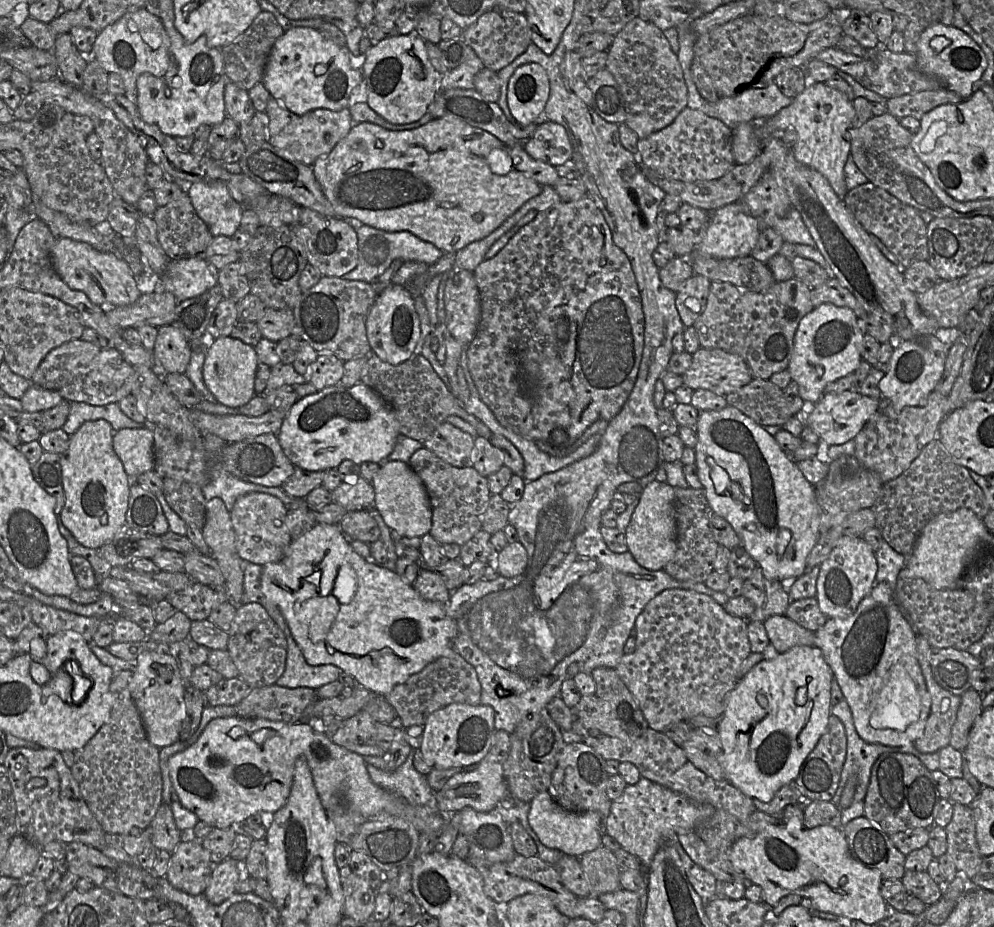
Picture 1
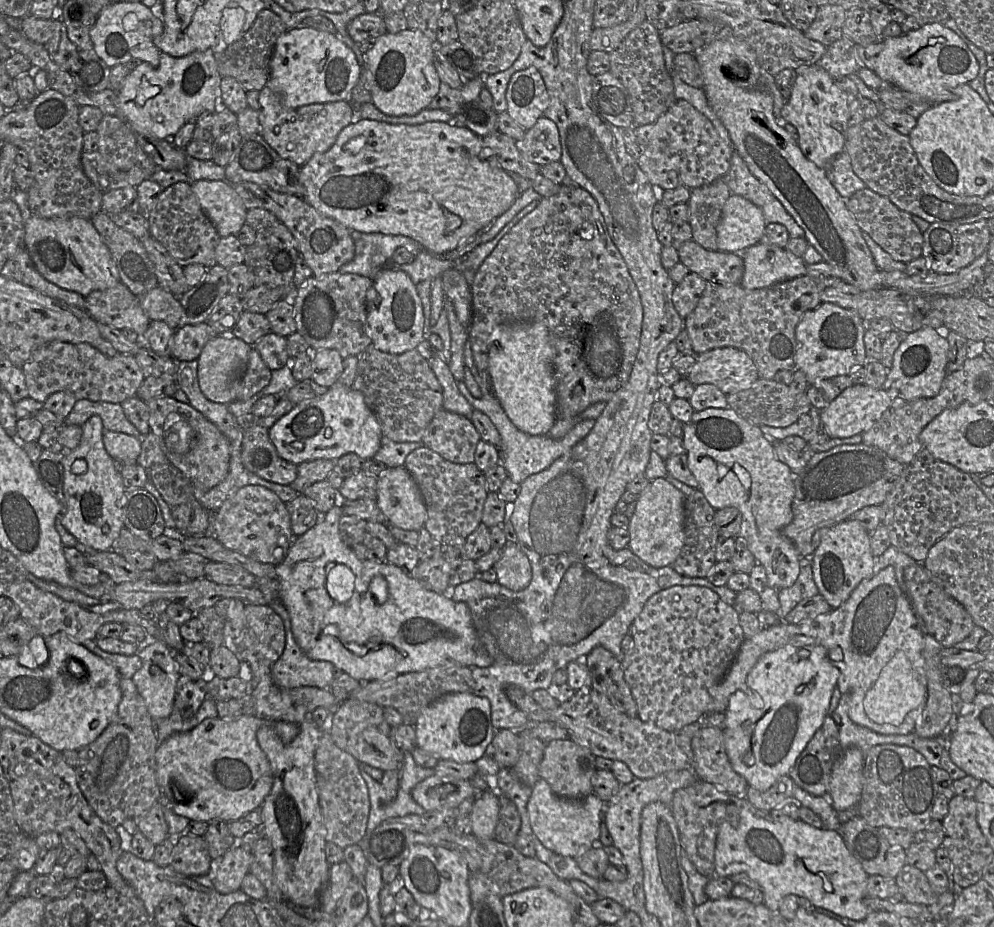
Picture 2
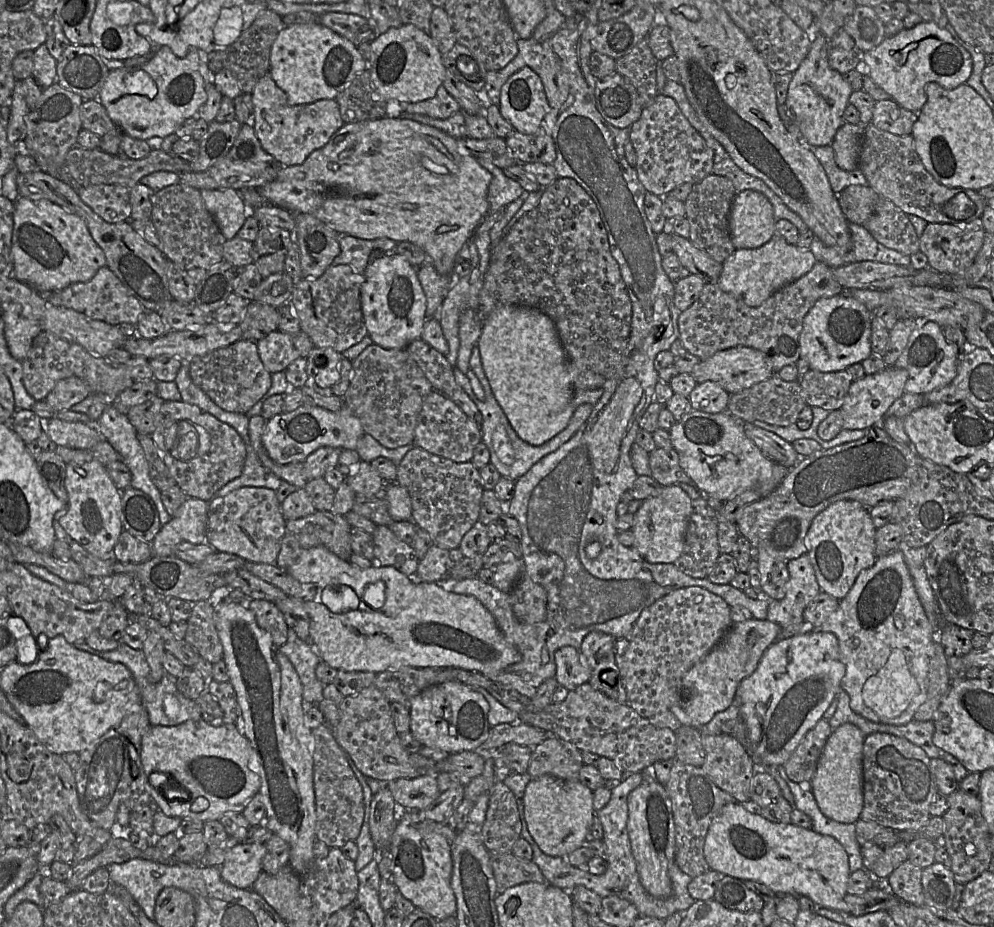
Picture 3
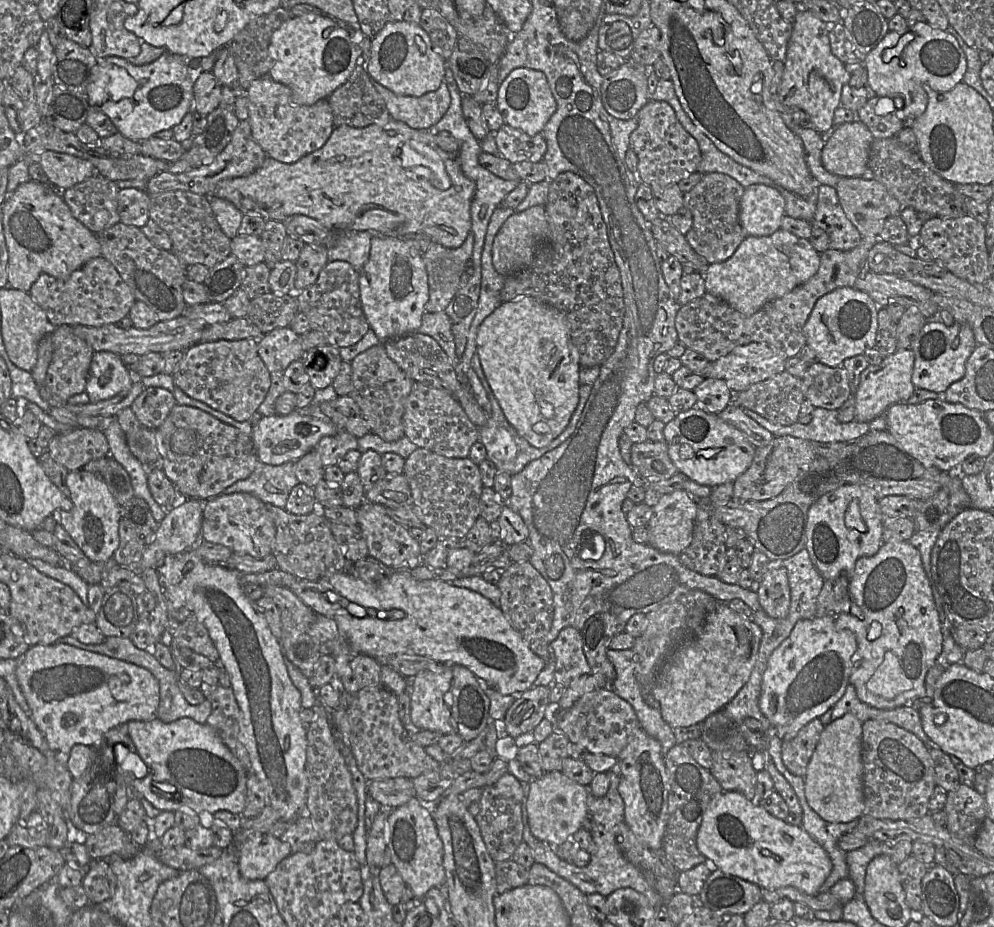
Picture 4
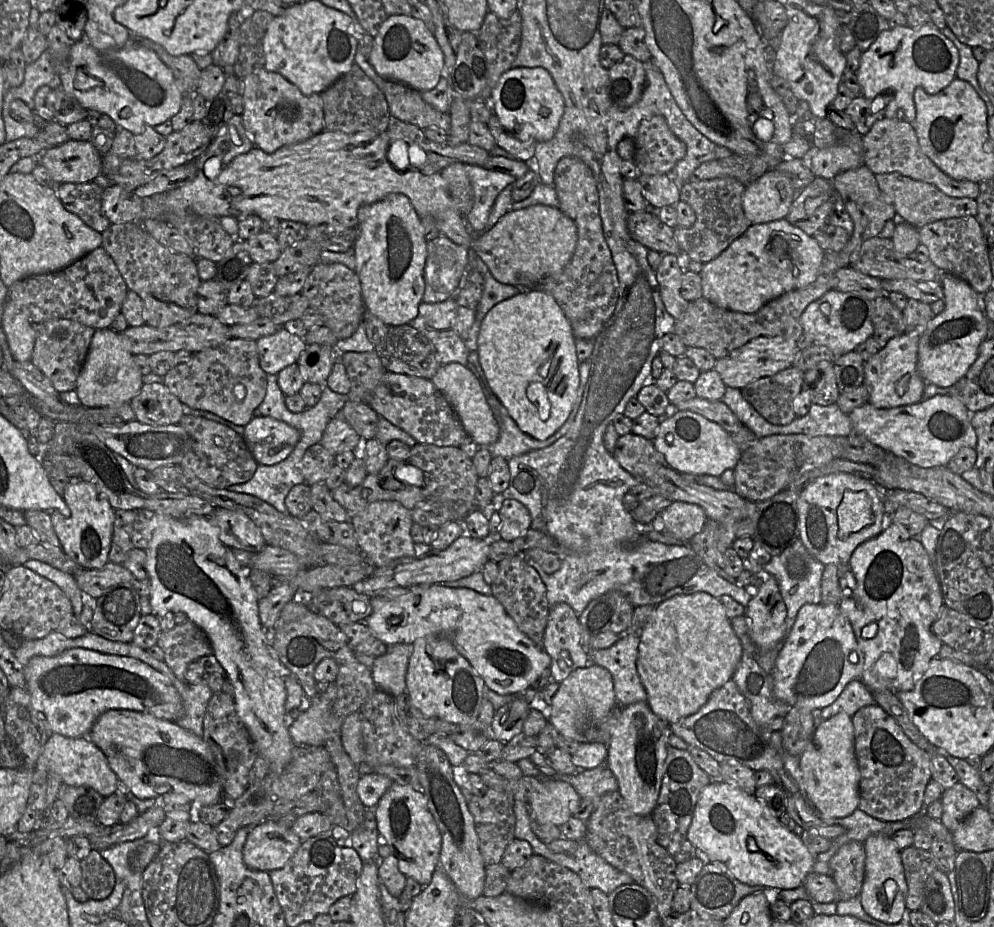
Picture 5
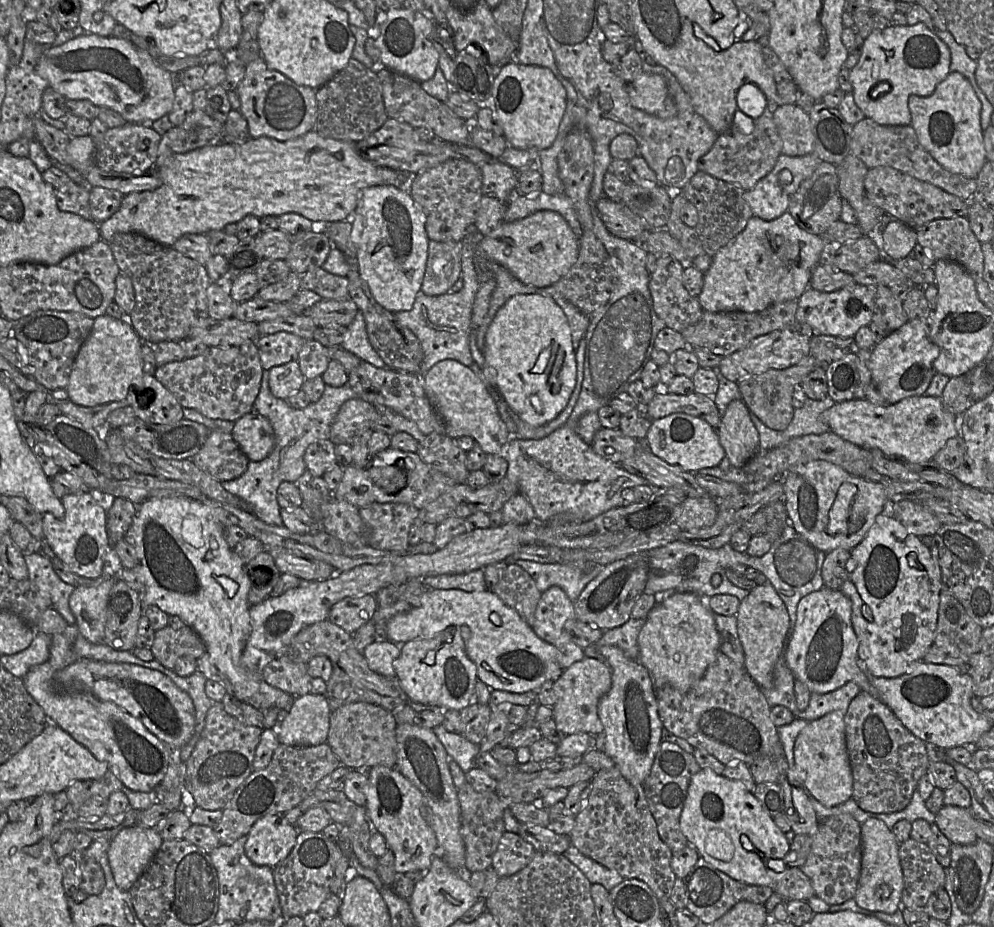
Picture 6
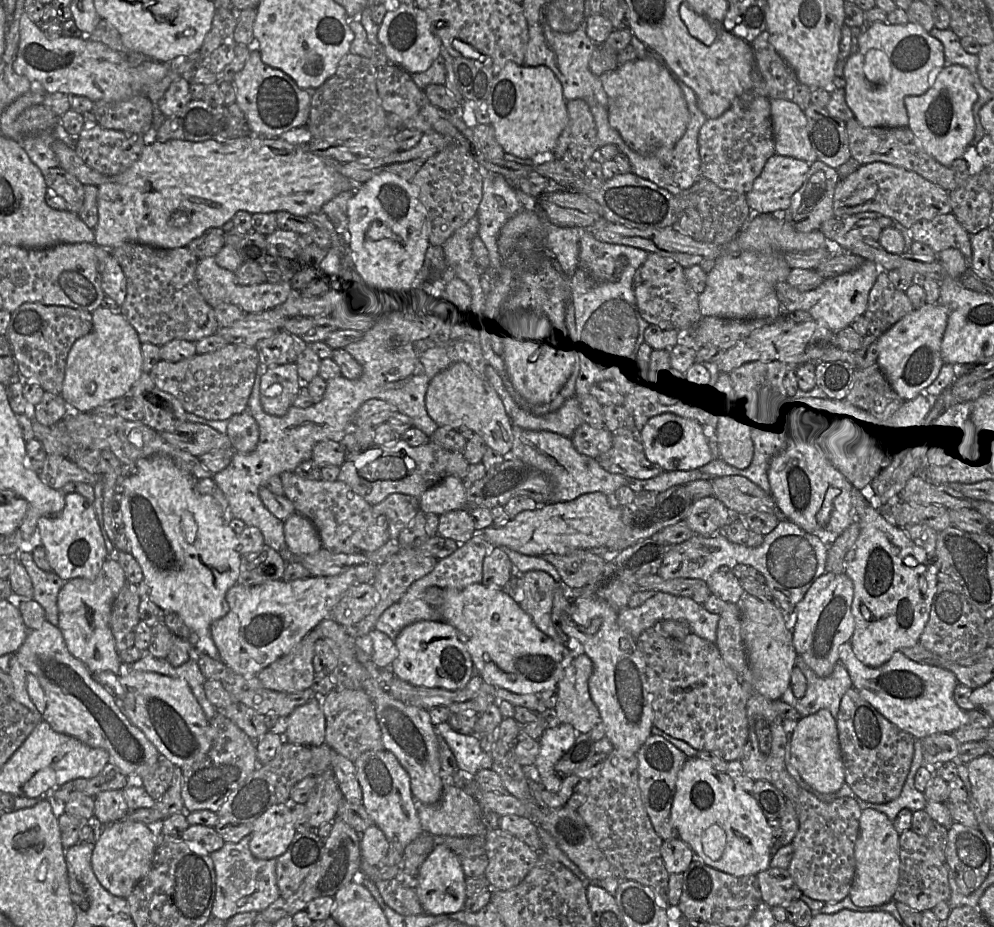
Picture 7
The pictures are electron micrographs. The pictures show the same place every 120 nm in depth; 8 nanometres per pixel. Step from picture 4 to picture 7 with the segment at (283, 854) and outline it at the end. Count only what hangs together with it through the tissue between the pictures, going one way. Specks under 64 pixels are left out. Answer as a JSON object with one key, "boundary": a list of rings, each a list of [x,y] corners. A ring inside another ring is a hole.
{"boundary":[[[291,805],[271,806],[255,820],[249,843],[254,857],[270,860],[285,853],[296,835]]]}

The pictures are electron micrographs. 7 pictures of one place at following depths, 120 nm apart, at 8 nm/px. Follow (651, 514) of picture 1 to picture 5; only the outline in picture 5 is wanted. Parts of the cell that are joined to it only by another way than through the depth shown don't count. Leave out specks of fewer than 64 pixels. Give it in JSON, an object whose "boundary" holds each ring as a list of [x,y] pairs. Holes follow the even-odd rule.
{"boundary":[[[672,501],[657,517],[657,523],[685,543],[702,531],[707,520],[702,507],[683,501]]]}

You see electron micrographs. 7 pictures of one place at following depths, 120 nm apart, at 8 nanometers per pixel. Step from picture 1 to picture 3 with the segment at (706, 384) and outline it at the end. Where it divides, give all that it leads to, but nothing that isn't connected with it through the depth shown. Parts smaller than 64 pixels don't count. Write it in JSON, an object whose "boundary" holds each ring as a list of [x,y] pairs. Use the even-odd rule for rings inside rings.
{"boundary":[[[737,346],[701,360],[691,374],[697,383],[716,382],[731,395],[749,389],[775,373],[764,353]]]}

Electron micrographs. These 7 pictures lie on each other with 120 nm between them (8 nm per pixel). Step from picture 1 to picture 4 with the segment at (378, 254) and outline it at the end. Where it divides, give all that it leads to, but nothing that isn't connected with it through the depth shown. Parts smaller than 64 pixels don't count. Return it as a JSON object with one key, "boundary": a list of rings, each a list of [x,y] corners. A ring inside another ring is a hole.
{"boundary":[[[368,231],[339,234],[337,244],[328,249],[328,262],[347,262],[360,273],[369,258],[372,237]]]}

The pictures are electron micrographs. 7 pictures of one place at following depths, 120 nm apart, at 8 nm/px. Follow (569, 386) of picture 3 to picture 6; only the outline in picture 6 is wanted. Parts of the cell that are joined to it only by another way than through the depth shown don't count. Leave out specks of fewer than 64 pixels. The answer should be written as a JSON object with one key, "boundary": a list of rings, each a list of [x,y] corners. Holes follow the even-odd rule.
{"boundary":[[[523,294],[510,298],[487,330],[484,358],[488,382],[527,424],[546,425],[567,406],[576,383],[575,351],[565,313],[551,297]]]}

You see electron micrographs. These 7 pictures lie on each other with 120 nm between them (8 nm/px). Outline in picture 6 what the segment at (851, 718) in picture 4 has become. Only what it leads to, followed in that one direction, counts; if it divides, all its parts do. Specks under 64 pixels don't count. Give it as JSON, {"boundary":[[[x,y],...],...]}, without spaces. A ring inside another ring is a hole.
{"boundary":[[[829,712],[810,721],[794,744],[795,767],[810,793],[824,806],[840,805],[853,797],[853,776],[846,747],[844,714]]]}

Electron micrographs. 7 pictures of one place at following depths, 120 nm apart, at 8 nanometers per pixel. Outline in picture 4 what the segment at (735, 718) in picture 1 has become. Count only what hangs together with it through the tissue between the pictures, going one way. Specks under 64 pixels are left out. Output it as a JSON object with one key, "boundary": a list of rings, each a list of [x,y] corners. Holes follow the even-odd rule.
{"boundary":[[[828,615],[801,619],[790,635],[772,652],[762,679],[759,708],[777,730],[782,740],[792,739],[806,724],[819,718],[843,696],[853,670],[852,655],[857,651],[857,641],[848,629],[837,629],[835,617]]]}

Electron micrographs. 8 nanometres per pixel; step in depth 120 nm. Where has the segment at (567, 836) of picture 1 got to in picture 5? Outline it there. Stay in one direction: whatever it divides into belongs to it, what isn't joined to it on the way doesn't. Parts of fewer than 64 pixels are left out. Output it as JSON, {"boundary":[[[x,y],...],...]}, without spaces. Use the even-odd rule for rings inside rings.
{"boundary":[[[542,778],[529,796],[530,819],[560,827],[573,816],[581,800],[571,784]]]}

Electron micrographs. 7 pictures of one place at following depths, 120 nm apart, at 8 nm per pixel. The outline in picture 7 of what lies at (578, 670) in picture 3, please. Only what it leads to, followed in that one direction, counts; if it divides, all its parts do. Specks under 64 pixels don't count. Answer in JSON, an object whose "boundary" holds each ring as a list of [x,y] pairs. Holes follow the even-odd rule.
{"boundary":[[[533,570],[517,573],[523,591],[520,607],[532,618],[536,627],[557,643],[564,644],[562,630],[551,619],[557,582],[547,572]]]}

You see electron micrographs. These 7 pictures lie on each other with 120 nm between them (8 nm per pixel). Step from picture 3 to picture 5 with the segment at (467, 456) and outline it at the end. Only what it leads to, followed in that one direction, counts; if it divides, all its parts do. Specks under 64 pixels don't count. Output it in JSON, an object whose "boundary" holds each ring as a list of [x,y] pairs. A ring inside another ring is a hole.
{"boundary":[[[386,371],[369,394],[368,405],[394,426],[411,435],[419,444],[459,447],[467,437],[457,414],[431,380]]]}

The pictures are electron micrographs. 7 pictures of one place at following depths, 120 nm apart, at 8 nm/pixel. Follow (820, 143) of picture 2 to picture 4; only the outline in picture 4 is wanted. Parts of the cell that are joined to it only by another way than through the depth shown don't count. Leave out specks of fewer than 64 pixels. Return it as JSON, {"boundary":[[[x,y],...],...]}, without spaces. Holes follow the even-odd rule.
{"boundary":[[[799,6],[779,87],[779,100],[786,106],[798,107],[806,112],[813,128],[822,135],[833,130],[834,112],[840,106],[842,88],[849,81],[845,64],[831,52],[829,26]]]}

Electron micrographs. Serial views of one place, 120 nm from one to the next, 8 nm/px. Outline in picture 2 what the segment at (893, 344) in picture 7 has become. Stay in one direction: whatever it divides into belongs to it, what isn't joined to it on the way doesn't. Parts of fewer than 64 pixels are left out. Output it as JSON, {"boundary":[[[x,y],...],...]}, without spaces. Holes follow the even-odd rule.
{"boundary":[[[865,384],[846,388],[831,404],[821,410],[823,429],[830,438],[849,438],[867,432],[899,397],[897,389],[874,389]]]}

